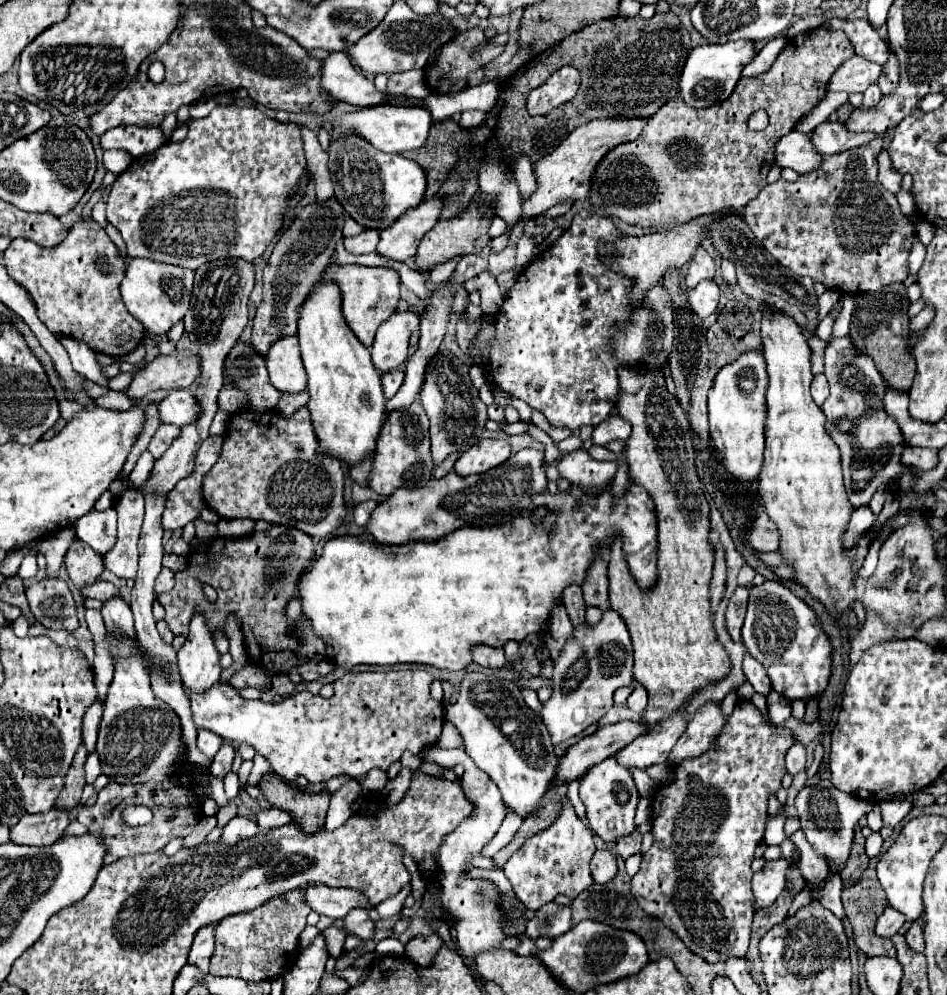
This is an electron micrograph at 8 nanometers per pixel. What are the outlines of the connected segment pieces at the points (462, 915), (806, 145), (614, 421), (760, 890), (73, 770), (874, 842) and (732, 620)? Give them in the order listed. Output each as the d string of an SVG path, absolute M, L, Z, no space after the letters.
M431 747L427 753L429 755L449 755L449 757L453 757L453 763L461 763L465 767L465 773L461 777L461 785L463 785L467 801L471 801L475 807L471 811L471 815L455 827L453 833L445 835L445 839L441 841L441 847L439 847L439 881L443 887L443 909L449 911L451 915L455 915L455 919L457 919L457 927L455 927L457 929L457 947L465 959L473 961L477 953L491 951L491 949L499 947L499 943L503 939L507 939L501 929L501 915L503 913L499 909L499 889L487 879L475 881L475 879L465 877L465 871L471 869L471 857L481 853L481 849L487 845L487 841L493 839L503 817L507 815L507 807L501 799L497 785L489 779L489 775L485 771L481 771L465 755L463 749L445 751L439 747Z
M791 131L789 135L781 137L781 141L777 143L777 165L791 167L799 175L819 169L821 161L823 155L815 149L811 133Z
M613 413L593 429L593 443L595 445L607 445L613 439L625 441L625 439L629 439L629 435L631 435L631 425Z
M775 859L775 861L767 861L765 867L753 875L751 889L753 889L755 909L765 909L775 903L775 899L785 889L787 869L789 865L785 859Z
M81 745L77 749L77 755L75 755L71 767L69 767L69 773L65 775L65 785L63 785L61 795L57 797L55 807L61 807L61 809L75 809L75 807L79 807L81 791L85 787L85 773L83 773L85 759L87 759L87 749L85 749L85 745Z
M871 833L867 837L867 843L865 843L865 851L869 857L877 857L881 853L881 845L883 845L883 837L879 833Z
M737 587L733 597L729 599L727 607L727 631L735 641L741 641L741 625L745 619L745 609L747 609L747 599L749 591L745 587Z

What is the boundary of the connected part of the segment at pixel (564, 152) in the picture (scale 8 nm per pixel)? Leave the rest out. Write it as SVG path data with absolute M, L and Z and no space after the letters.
M593 119L577 127L553 153L541 159L541 163L533 165L539 187L533 193L533 197L523 203L523 219L531 215L541 215L565 199L573 199L573 201L587 199L593 173L601 163L601 159L617 145L635 141L641 135L645 123L647 119Z

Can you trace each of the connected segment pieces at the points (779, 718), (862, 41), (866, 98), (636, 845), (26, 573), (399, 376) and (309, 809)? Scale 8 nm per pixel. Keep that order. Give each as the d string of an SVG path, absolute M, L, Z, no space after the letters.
M771 691L767 697L767 711L771 721L775 721L777 725L783 725L791 717L791 701L779 695L777 691Z
M831 19L825 23L825 27L833 31L845 31L859 57L865 57L879 65L885 63L885 59L889 55L889 45L877 35L877 31L869 25L869 21L865 21L865 19L847 21Z
M873 83L865 93L863 93L863 107L875 107L881 101L881 89L877 87L877 83Z
M635 829L629 837L619 839L617 845L615 845L615 849L617 849L617 853L619 853L623 859L627 859L627 857L631 857L631 855L635 855L635 853L641 853L641 839L643 839L643 833L641 833L639 829Z
M35 553L31 555L25 555L23 557L23 563L21 563L21 567L19 567L19 577L23 577L23 579L29 579L29 577L33 577L37 573L37 561L35 561Z
M395 369L395 371L389 371L389 373L385 373L383 377L381 377L381 383L383 383L383 393L385 393L385 397L387 399L391 399L395 393L397 393L397 389L401 387L401 383L403 383L403 371L401 369Z
M269 773L261 779L259 789L271 807L287 811L297 827L307 835L317 833L325 825L325 815L329 807L329 793L323 791L319 795L293 791L289 783L281 781L281 777Z

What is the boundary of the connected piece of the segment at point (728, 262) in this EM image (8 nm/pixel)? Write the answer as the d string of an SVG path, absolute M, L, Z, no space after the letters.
M722 259L720 269L722 277L728 285L733 285L737 282L735 264L732 259Z

